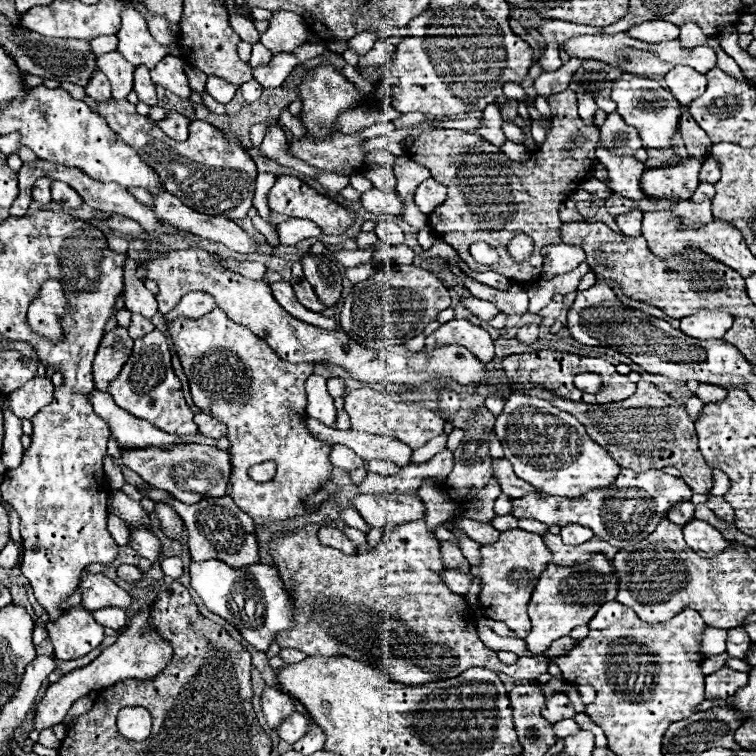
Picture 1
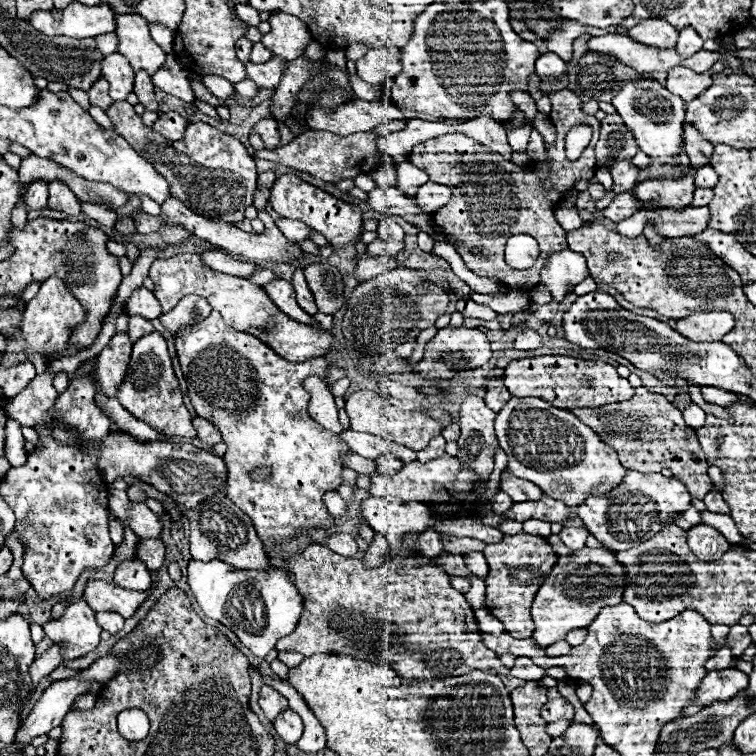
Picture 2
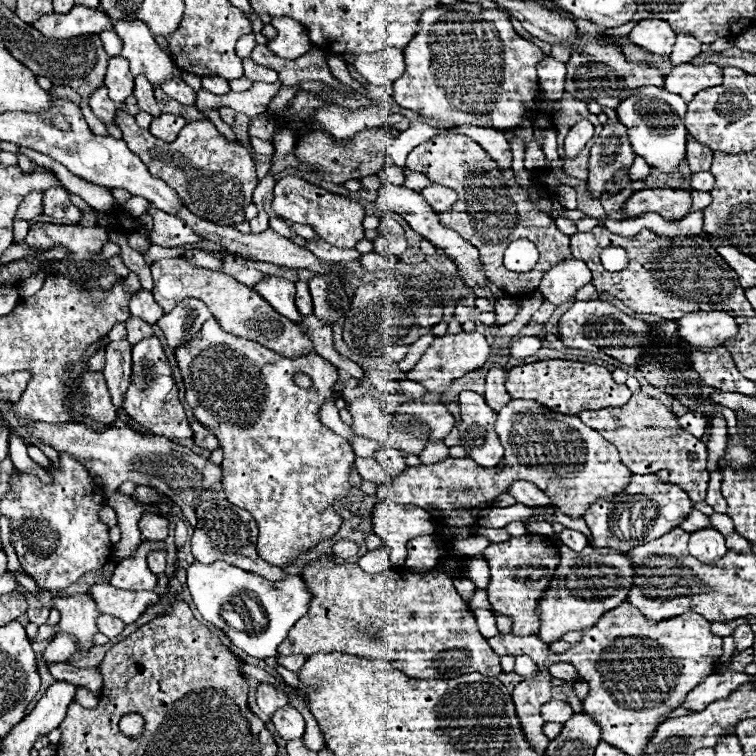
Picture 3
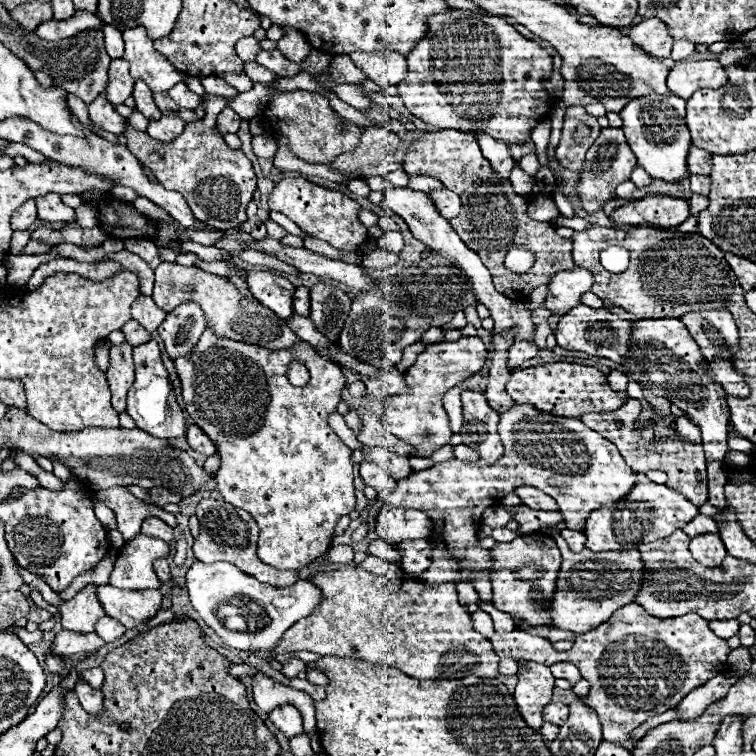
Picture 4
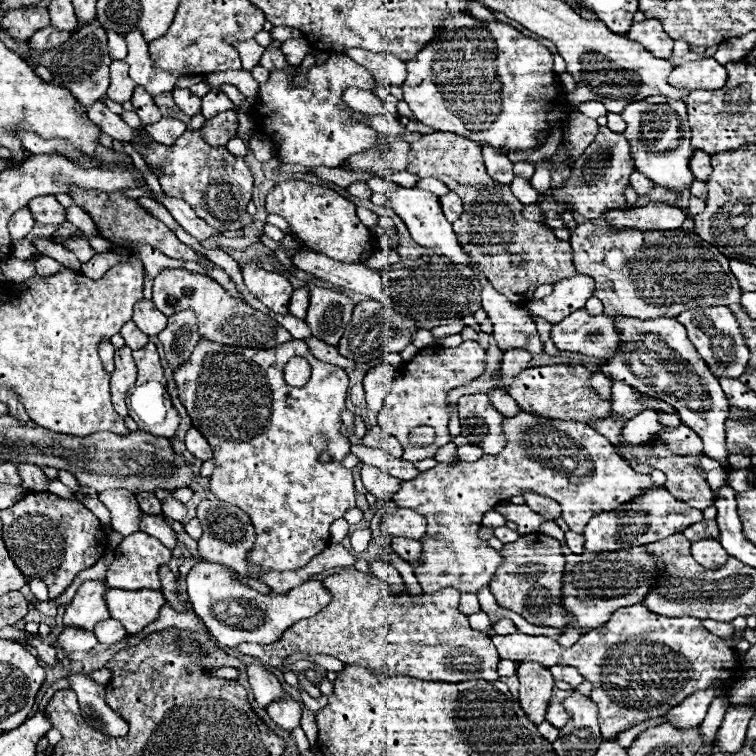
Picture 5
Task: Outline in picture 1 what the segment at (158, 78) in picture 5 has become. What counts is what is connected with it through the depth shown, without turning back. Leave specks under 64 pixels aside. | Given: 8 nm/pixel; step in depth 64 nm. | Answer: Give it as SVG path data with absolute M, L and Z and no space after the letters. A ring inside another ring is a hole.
M126 8L120 14L122 26L118 30L118 52L134 66L146 66L148 70L152 70L164 56L168 54L180 54L180 48L176 44L172 46L160 46L158 42L154 42L154 38L148 32L146 20L144 16L134 10L134 8Z

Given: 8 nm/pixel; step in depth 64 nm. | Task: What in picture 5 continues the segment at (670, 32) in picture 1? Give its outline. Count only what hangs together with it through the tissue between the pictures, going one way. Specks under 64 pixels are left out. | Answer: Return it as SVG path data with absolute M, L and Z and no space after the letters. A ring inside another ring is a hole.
M646 18L642 22L634 22L628 32L628 38L642 44L654 56L670 58L670 54L672 54L674 40L664 32L660 20L656 20L656 18Z

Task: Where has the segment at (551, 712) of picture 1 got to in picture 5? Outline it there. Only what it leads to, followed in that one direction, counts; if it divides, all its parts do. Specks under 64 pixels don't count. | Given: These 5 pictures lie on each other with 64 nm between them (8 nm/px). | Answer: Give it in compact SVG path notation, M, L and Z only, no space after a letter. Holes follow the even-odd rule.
M550 704L548 712L546 712L546 720L554 726L554 728L564 728L564 724L568 722L568 714L562 708L562 704Z

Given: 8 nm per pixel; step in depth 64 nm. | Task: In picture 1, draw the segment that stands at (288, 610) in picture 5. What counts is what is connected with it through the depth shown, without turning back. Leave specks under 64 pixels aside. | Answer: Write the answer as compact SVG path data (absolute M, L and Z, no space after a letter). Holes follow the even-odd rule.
M220 560L190 562L190 586L210 612L230 622L258 652L266 652L276 640L276 634L290 630L294 624L292 598L280 580L278 568L274 566L254 564L246 568L230 568Z

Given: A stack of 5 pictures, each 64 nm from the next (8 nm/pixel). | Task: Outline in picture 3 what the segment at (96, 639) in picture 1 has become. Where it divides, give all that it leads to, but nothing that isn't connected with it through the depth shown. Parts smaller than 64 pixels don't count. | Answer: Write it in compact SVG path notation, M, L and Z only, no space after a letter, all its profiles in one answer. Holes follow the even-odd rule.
M74 594L68 598L52 598L52 604L60 610L60 622L56 626L40 626L36 638L30 638L30 642L42 642L58 632L68 632L78 638L80 650L88 650L92 636L98 632L96 618L102 614L96 602L88 594Z

